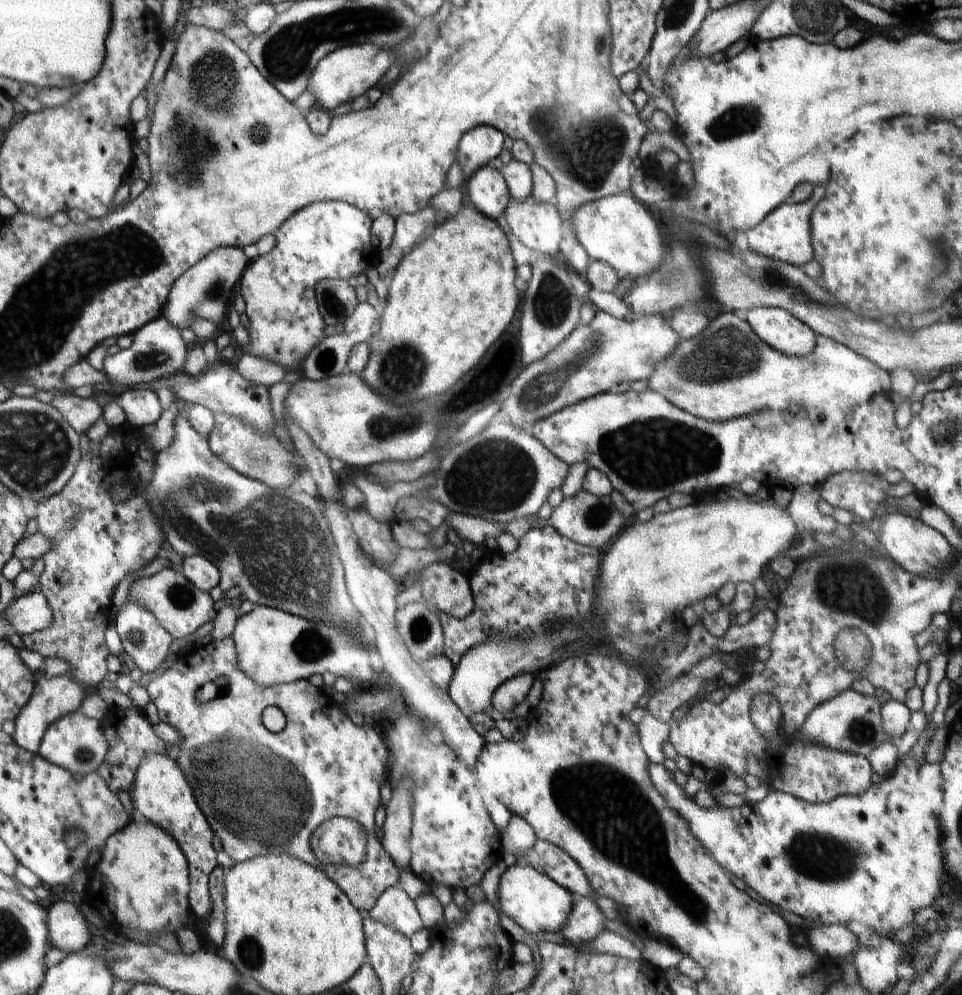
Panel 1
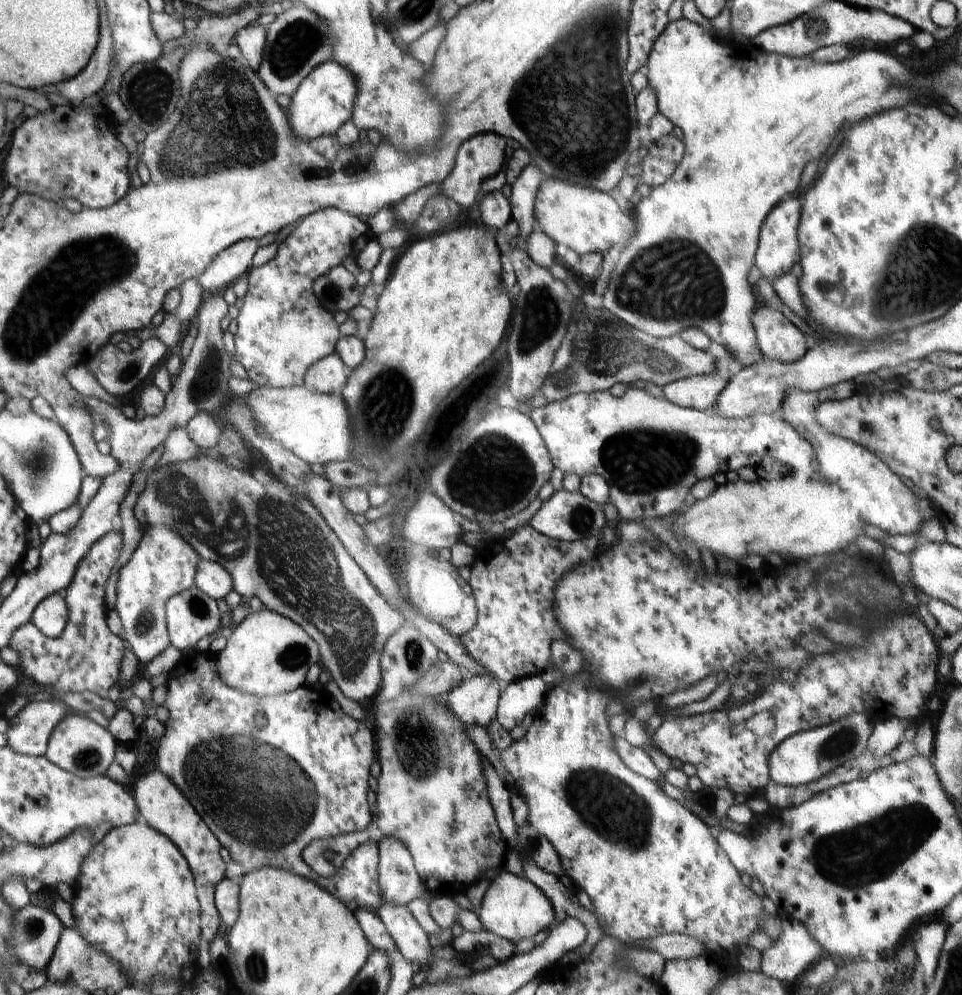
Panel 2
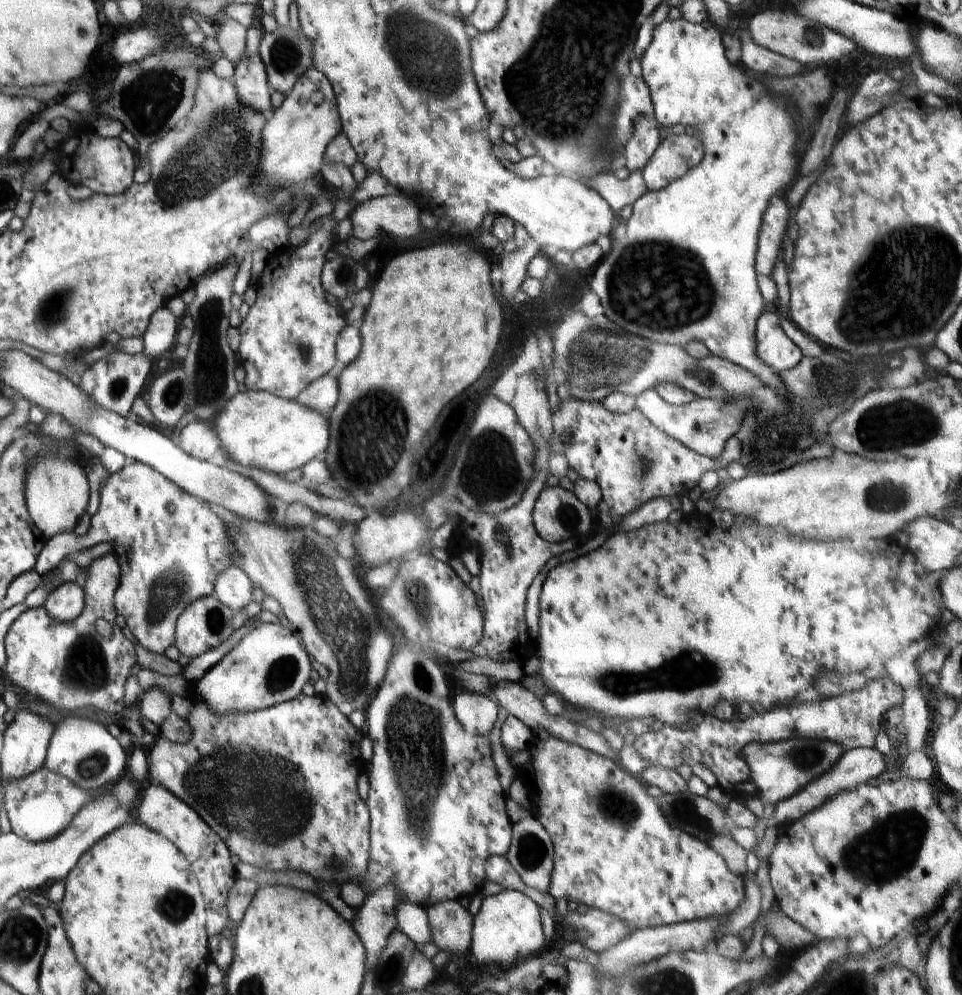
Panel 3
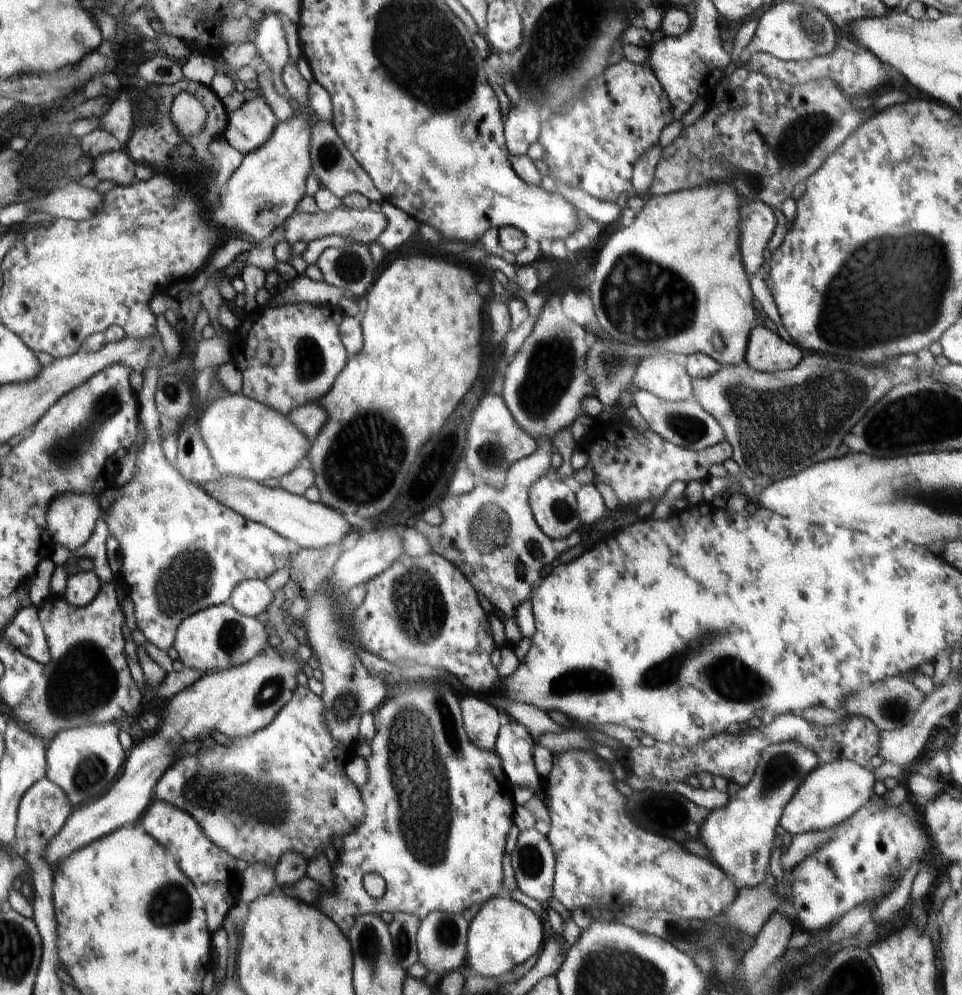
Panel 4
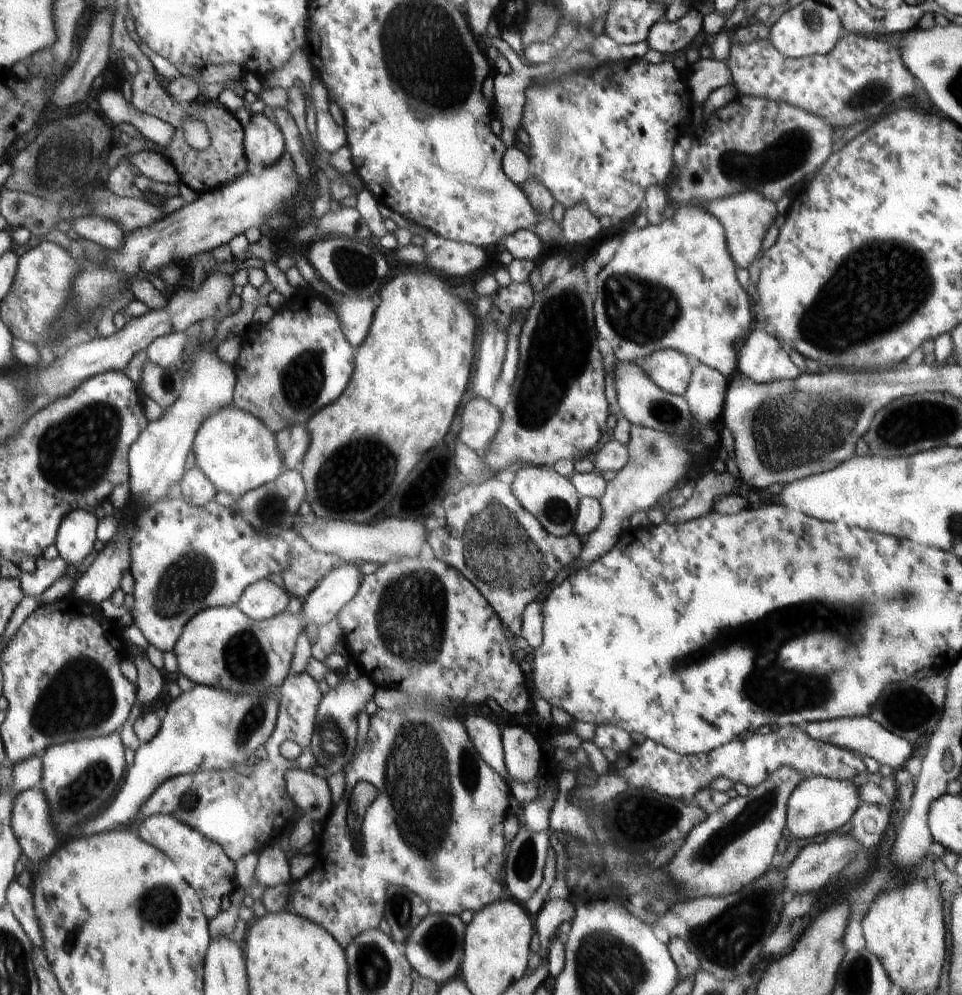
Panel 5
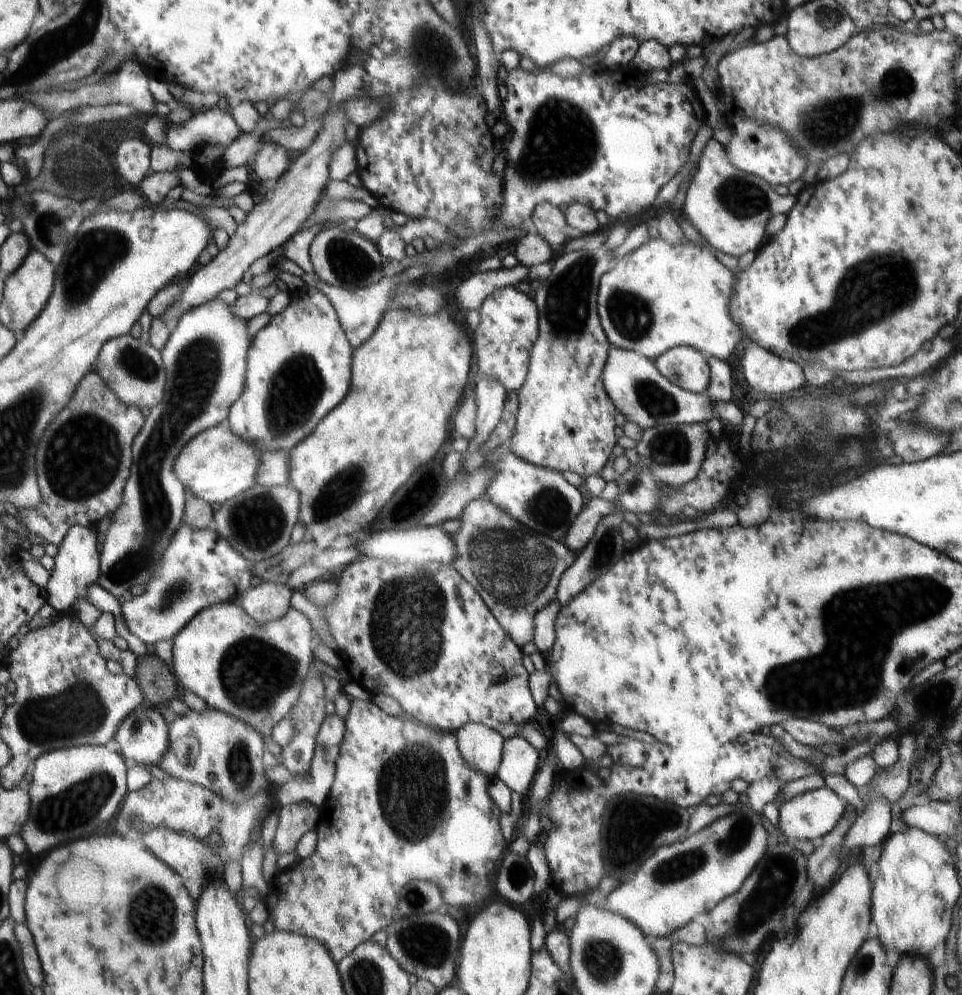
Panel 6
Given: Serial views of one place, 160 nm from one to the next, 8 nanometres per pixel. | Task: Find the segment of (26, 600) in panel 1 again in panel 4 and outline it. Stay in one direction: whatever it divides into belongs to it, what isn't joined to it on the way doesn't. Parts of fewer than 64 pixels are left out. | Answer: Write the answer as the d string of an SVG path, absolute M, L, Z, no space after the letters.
M93 570L80 571L75 575L70 575L67 579L65 593L61 601L65 604L85 607L94 600L94 597L101 591L102 581Z

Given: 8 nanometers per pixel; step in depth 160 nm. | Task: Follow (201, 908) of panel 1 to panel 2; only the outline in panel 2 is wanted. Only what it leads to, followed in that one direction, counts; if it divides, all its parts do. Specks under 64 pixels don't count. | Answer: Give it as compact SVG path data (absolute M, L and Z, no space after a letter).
M156 769L156 772L152 770L148 774L142 774L138 776L138 782L134 786L136 786L134 798L138 798L137 808L141 820L170 838L170 841L185 856L192 872L194 886L196 886L200 918L202 918L202 938L210 943L220 926L220 916L218 916L217 906L214 906L214 888L218 882L222 881L224 872L226 872L226 868L224 868L226 864L220 858L221 842L216 840L216 836L209 830L205 820L197 814L180 788L176 788L176 784L164 772L158 772Z

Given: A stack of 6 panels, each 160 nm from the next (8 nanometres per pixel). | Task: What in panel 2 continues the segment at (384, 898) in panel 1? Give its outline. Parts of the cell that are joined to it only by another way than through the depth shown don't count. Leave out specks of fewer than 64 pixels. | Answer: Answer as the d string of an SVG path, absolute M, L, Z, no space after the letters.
M381 904L378 918L394 943L408 962L420 962L421 968L426 967L430 960L430 942L418 920L408 912L407 906Z

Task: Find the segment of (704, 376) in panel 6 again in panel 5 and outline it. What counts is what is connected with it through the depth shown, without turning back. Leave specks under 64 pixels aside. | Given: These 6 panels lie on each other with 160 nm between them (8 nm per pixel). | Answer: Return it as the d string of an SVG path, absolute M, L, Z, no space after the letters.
M658 349L636 361L645 373L670 394L683 395L691 379L692 360L674 349Z

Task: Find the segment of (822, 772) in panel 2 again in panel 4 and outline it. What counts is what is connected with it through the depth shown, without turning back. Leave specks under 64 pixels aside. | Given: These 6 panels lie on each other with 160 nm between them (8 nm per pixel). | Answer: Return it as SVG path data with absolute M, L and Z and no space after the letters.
M786 741L783 743L778 743L778 744L769 746L759 756L759 761L757 762L757 767L755 768L754 776L750 779L750 782L746 786L743 786L733 797L729 797L728 802L722 808L716 808L716 810L711 810L710 814L706 817L706 820L704 821L704 824L702 825L702 828L700 831L700 836L698 838L701 840L702 844L703 844L704 857L706 857L706 859L712 861L719 869L722 869L722 872L727 877L730 877L731 879L733 879L733 881L735 882L735 884L737 886L737 894L738 894L738 888L740 888L740 887L745 887L746 889L751 889L751 888L758 887L758 886L761 886L762 884L764 884L763 880L764 880L764 878L766 878L766 872L769 871L769 862L770 862L772 848L774 848L774 846L775 846L772 842L774 842L774 836L776 834L776 826L778 826L778 824L780 822L780 817L782 816L782 811L784 810L786 803L796 794L798 787L804 782L804 779L808 776L808 774L810 774L810 772L813 772L813 770L816 768L816 766L818 766L818 761L817 761L817 758L815 757L815 754L812 754L809 750L806 750L801 744L798 744L797 742Z

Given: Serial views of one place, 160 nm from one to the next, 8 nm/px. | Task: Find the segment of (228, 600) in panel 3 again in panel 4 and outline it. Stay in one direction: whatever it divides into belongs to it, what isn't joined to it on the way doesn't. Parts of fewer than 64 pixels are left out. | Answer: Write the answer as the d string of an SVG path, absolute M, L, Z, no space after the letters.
M254 579L236 586L228 604L238 612L249 617L256 617L266 611L275 599L275 594L263 580Z

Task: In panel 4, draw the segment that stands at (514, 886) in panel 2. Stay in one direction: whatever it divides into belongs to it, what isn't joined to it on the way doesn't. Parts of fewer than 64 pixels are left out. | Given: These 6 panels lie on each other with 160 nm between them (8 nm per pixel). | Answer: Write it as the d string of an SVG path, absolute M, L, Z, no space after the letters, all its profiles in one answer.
M509 895L491 898L478 910L467 932L469 966L481 976L498 978L524 964L533 954L539 954L547 939L543 923L524 904L512 900Z

